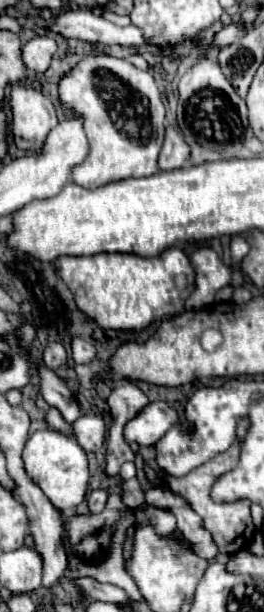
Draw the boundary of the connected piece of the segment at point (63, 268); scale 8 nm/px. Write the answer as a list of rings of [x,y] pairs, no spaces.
[[[171,247],[155,259],[145,259],[131,253],[97,253],[91,257],[59,257],[55,259],[57,275],[67,283],[69,291],[75,295],[77,307],[91,317],[103,329],[145,329],[155,319],[165,315],[175,315],[175,305],[179,305],[177,289],[191,289],[186,273],[194,273],[189,257],[179,248]]]

